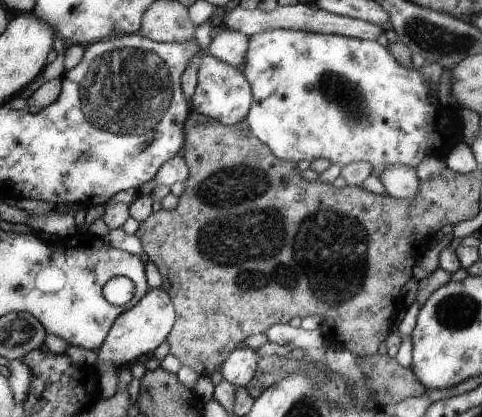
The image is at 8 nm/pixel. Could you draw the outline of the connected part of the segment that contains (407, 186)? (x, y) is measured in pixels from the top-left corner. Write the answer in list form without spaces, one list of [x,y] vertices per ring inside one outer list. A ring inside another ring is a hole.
[[[390,166],[379,174],[389,196],[412,200],[419,191],[420,179],[409,166]]]

